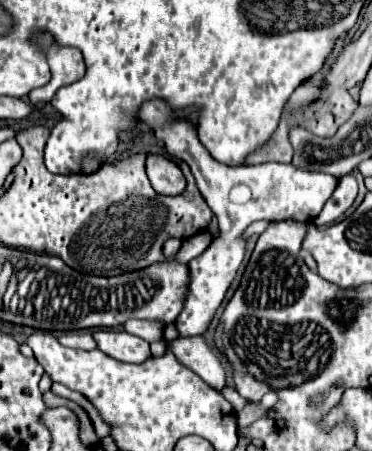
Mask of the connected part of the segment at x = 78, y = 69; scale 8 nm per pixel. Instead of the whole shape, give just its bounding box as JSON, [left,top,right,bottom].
[28,34,86,104]

